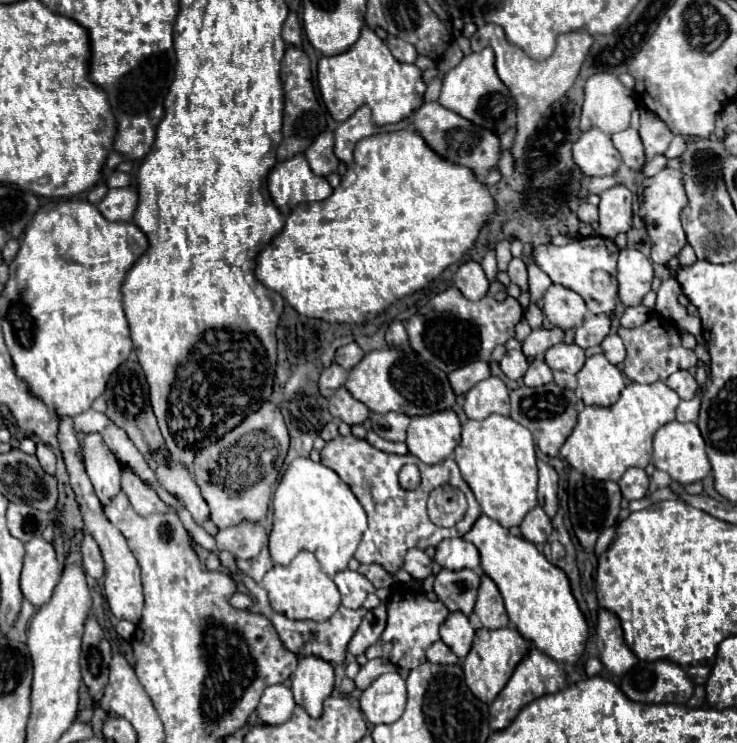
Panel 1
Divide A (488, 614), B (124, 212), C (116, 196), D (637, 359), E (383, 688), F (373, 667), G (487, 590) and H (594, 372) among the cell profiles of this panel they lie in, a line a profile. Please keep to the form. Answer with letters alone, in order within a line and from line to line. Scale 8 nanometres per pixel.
A G
B C
D
E
F
H

